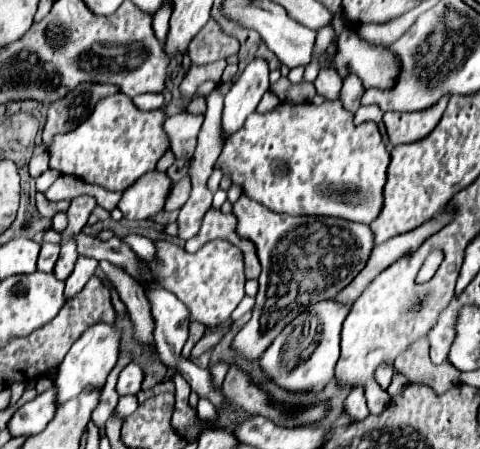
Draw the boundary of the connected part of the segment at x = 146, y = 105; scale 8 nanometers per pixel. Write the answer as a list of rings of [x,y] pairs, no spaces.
[[[143,93],[133,97],[133,103],[141,111],[151,111],[151,109],[161,109],[163,107],[163,95],[161,93]]]

